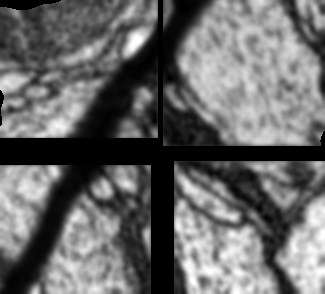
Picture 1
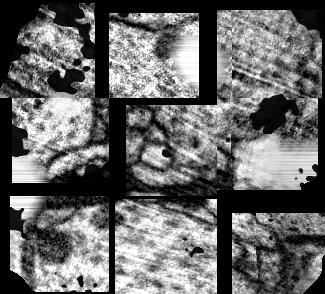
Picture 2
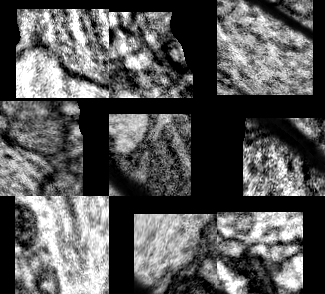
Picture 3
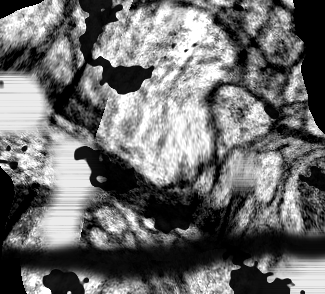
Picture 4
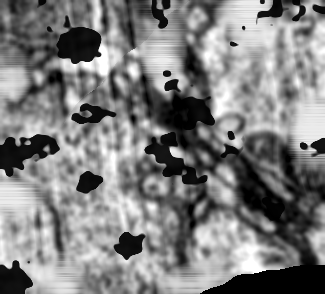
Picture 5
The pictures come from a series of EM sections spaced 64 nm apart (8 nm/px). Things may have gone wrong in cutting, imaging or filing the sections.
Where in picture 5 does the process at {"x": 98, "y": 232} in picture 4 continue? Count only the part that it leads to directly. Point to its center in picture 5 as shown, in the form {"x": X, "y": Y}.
{"x": 157, "y": 185}

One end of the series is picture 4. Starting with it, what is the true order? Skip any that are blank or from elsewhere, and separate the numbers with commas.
4, 1, 2, 3, 5

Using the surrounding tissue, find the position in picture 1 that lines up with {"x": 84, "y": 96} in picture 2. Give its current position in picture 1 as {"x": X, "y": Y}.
{"x": 112, "y": 228}

